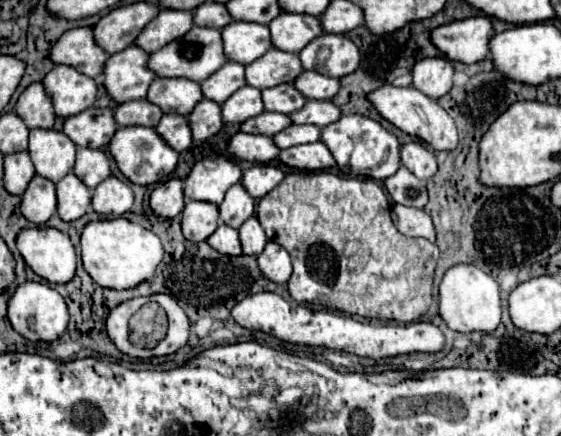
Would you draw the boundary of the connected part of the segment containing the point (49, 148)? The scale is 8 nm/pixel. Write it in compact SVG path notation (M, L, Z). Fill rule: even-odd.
M32 129L28 153L36 173L44 179L50 179L52 183L58 183L74 167L76 145L60 131Z

